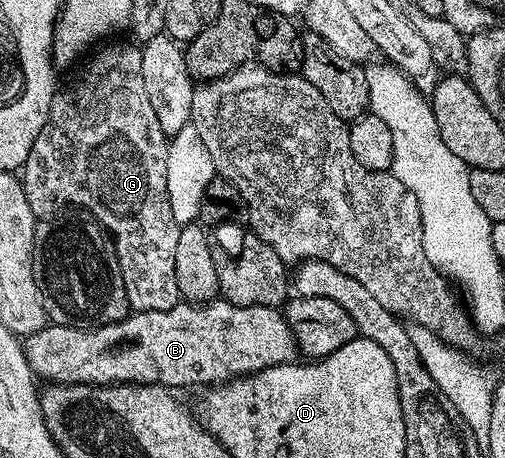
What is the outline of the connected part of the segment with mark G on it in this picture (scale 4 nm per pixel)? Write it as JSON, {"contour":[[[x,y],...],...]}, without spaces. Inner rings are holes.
{"contour":[[[137,45],[105,46],[83,68],[82,75],[56,91],[50,106],[45,107],[44,128],[36,136],[28,160],[20,167],[22,191],[35,219],[45,220],[67,208],[77,208],[93,218],[108,231],[114,243],[130,310],[167,310],[180,302],[176,284],[176,240],[180,228],[172,220],[172,204],[168,204],[168,136],[160,128],[144,88],[141,49]]]}

